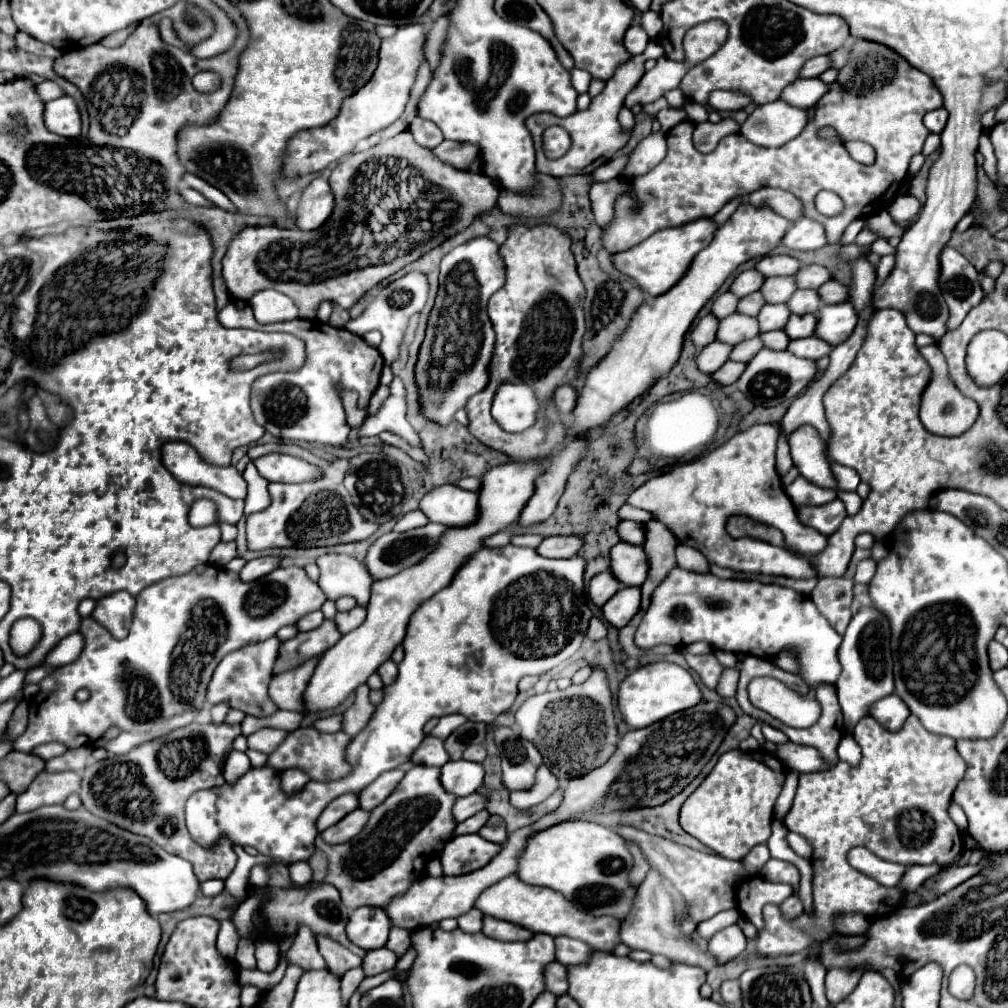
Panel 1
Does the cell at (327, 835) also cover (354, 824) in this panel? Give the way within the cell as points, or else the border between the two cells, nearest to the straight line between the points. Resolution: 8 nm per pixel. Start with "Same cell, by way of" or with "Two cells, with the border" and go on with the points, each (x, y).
Same cell, by way of (342, 834)

